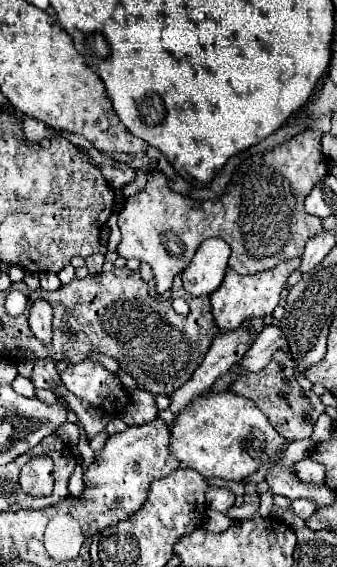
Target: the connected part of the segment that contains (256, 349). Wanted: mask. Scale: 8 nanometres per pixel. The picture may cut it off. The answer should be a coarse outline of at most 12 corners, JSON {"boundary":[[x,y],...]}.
{"boundary":[[264,326],[238,368],[262,370],[276,350],[288,346],[286,334]]}

